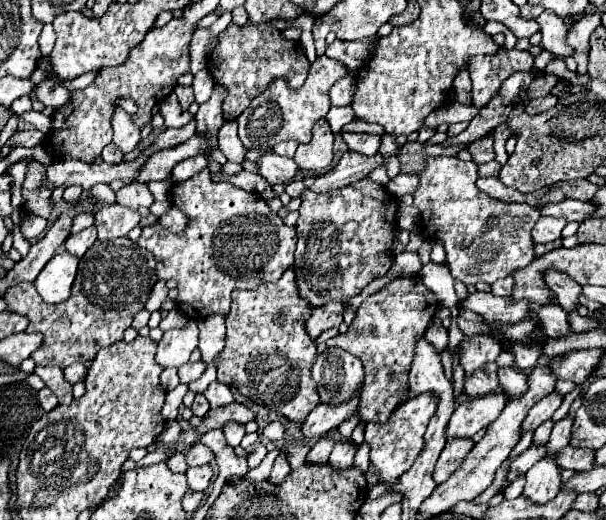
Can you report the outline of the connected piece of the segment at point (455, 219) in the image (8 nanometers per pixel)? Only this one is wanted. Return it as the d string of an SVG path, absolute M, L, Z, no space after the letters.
M457 157L427 159L425 171L419 179L421 185L413 193L413 205L421 211L423 229L427 235L445 245L451 275L465 285L475 285L479 281L489 285L493 283L493 295L511 295L513 279L509 275L525 269L535 259L531 229L541 217L539 211L525 203L503 203L489 199L489 195L475 187L477 163L473 161L465 163Z

